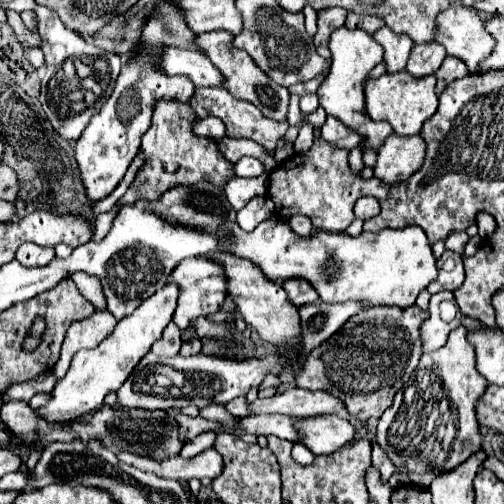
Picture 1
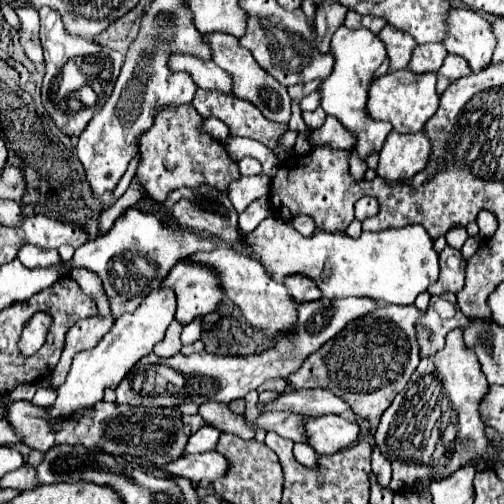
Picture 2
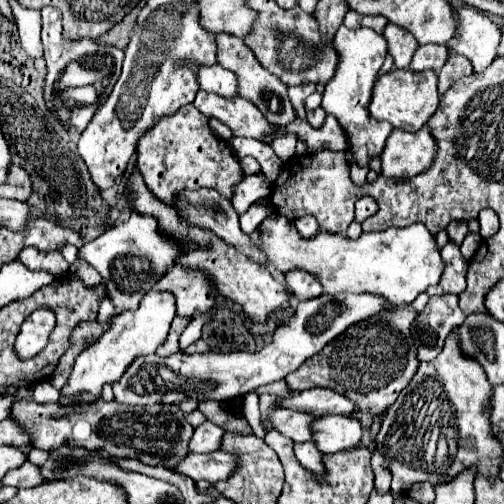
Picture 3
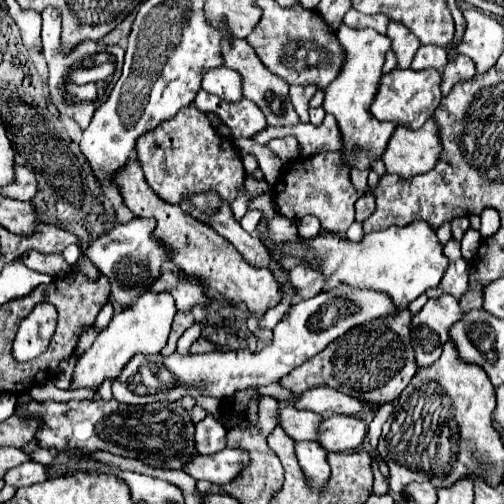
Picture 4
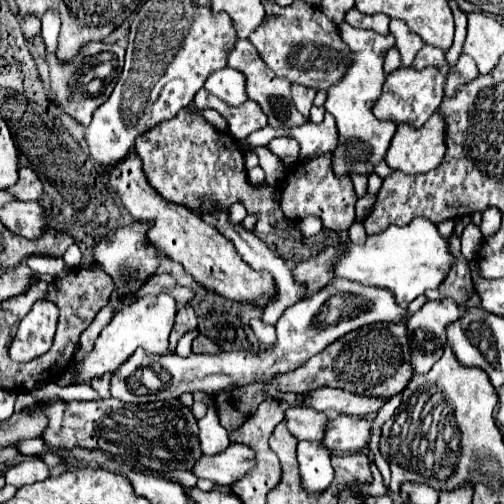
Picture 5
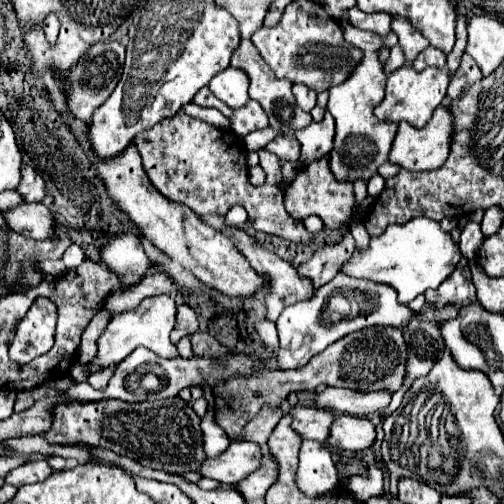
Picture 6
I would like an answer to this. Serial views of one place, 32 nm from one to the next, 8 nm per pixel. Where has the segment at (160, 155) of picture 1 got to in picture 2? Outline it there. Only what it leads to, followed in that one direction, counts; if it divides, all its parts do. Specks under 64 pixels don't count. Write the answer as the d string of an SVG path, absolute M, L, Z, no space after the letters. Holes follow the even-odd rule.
M192 104L160 112L156 124L140 138L140 164L129 188L99 218L99 233L104 235L126 208L136 205L141 199L141 184L152 200L166 200L170 192L178 188L198 188L212 186L222 194L228 194L228 186L240 178L238 162L234 162L224 144L214 140L208 132L202 132L204 118L196 112Z

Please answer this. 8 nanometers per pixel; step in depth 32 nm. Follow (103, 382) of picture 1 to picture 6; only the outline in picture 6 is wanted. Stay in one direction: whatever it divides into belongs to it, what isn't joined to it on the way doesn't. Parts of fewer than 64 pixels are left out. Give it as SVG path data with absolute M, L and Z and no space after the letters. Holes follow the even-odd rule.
M168 294L146 298L136 310L126 312L124 316L112 318L108 328L104 330L104 334L98 340L98 356L90 362L90 372L96 372L110 364L118 364L130 352L134 352L138 346L144 346L164 358L180 358L176 346L170 344L170 332L174 328L174 318L176 318L176 304L172 298L168 298Z

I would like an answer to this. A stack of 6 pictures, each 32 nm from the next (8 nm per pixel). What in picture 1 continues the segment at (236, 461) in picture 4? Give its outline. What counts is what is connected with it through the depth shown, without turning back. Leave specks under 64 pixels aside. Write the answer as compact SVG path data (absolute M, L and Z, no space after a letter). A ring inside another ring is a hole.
M210 448L204 450L200 454L196 454L194 458L172 458L172 460L164 460L164 462L156 462L156 460L146 460L142 456L132 456L130 452L118 452L118 458L130 466L136 466L144 472L156 474L160 478L172 478L172 480L214 480L220 476L220 472L224 470L224 460L222 456Z

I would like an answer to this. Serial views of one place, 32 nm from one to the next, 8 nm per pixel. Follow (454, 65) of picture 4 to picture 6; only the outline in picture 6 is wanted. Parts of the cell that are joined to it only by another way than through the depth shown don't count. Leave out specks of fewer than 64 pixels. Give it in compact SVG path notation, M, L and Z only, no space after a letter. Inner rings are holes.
M464 54L462 56L462 64L458 68L458 72L450 78L450 86L448 86L448 98L456 100L458 96L462 96L472 84L480 82L484 76L476 64L476 60L472 60L472 56Z

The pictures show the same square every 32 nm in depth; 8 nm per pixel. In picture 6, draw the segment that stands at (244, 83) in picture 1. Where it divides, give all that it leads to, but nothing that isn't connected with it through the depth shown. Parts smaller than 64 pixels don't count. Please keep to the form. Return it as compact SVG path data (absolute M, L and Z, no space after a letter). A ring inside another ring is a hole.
M242 40L238 50L234 52L232 56L232 66L234 68L240 68L248 74L250 78L250 98L258 100L260 106L264 108L264 112L268 114L270 118L270 126L278 132L282 132L284 136L292 136L296 130L300 128L306 128L310 122L312 122L312 116L310 112L304 112L298 104L296 104L296 98L292 94L292 82L290 80L278 80L274 76L274 72L270 70L270 66L264 62L264 58L260 56L260 52L256 50L256 46L252 44L252 40Z

